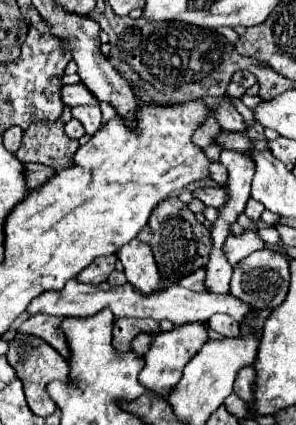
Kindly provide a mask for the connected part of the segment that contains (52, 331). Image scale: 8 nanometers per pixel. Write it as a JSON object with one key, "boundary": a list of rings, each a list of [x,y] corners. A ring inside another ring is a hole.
{"boundary":[[[33,315],[17,329],[17,333],[35,335],[35,337],[43,339],[45,343],[49,343],[51,347],[55,347],[65,359],[69,359],[69,349],[67,349],[65,339],[59,335],[59,325],[61,325],[61,319],[57,319],[57,317]]]}

